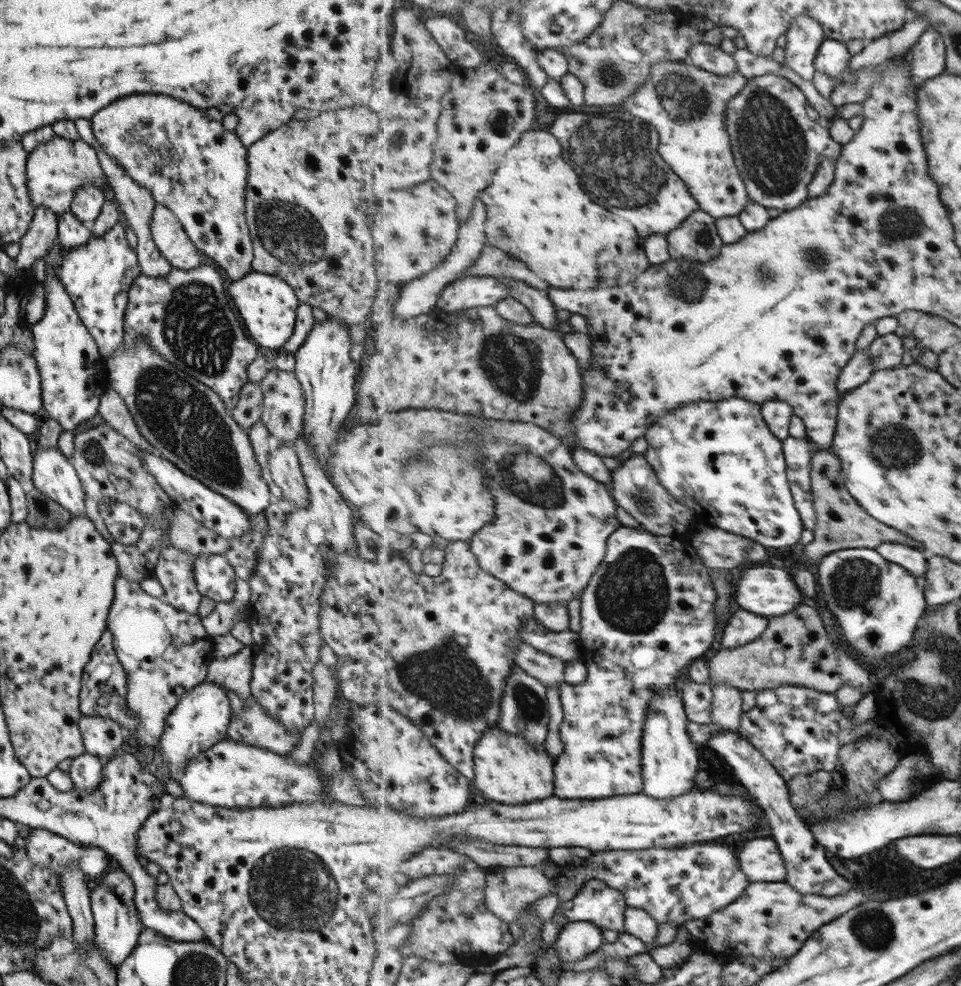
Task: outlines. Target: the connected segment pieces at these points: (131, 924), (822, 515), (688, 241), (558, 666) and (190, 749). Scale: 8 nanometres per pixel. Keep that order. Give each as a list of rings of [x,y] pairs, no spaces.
[[[113,863],[108,871],[91,884],[89,894],[90,911],[94,920],[94,941],[102,952],[103,960],[117,970],[119,964],[135,948],[142,927],[133,902],[134,887],[125,871]]]
[[[815,444],[811,474],[817,524],[813,531],[814,539],[803,549],[803,554],[810,564],[819,566],[824,556],[838,550],[849,548],[878,549],[879,544],[883,543],[911,545],[928,554],[926,546],[923,546],[922,542],[883,524],[858,503],[858,500],[847,490],[847,486],[843,482],[841,459],[831,449],[824,449]]]
[[[703,210],[694,212],[681,227],[667,235],[672,258],[695,264],[709,263],[726,246],[718,231],[718,218]]]
[[[519,640],[514,656],[517,666],[531,676],[538,678],[546,686],[560,686],[563,684],[566,662],[562,658],[537,650],[537,648]]]
[[[202,681],[188,690],[178,700],[172,712],[167,714],[157,747],[173,780],[176,780],[176,776],[183,772],[184,766],[187,766],[188,761],[198,752],[210,749],[214,742],[226,737],[226,727],[232,713],[225,690],[226,688],[218,684]]]

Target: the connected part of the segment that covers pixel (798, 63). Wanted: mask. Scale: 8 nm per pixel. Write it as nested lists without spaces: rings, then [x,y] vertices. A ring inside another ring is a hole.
[[[798,16],[786,35],[788,43],[783,65],[803,80],[812,81],[817,71],[815,61],[827,39],[825,28],[813,16]]]

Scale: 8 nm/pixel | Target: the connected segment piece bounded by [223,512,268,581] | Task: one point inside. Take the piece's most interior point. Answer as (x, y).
(241, 554)

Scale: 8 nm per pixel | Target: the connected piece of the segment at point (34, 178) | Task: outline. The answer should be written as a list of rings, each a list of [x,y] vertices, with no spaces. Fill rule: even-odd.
[[[55,136],[47,144],[35,146],[28,152],[25,163],[28,195],[35,207],[45,207],[56,215],[70,210],[70,202],[80,186],[90,184],[102,192],[110,189],[101,170],[96,152],[91,146],[79,140],[63,140]]]

